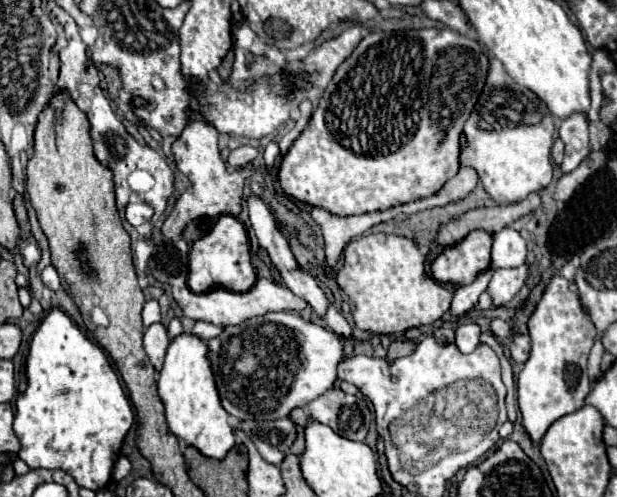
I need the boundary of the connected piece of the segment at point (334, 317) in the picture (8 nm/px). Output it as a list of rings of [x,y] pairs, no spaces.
[[[329,304],[329,310],[325,312],[325,316],[323,316],[323,324],[329,328],[329,330],[333,330],[335,334],[339,334],[339,336],[351,336],[351,326],[347,324],[347,320],[343,318],[343,314],[333,306],[333,304]]]

